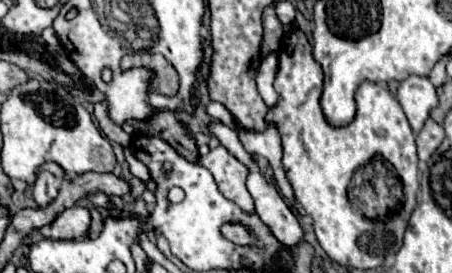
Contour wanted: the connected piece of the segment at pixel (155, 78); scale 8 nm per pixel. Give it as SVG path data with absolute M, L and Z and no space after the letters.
M135 52L122 58L120 68L126 71L134 67L144 67L152 70L149 78L149 90L172 97L179 89L179 79L175 69L161 54Z

